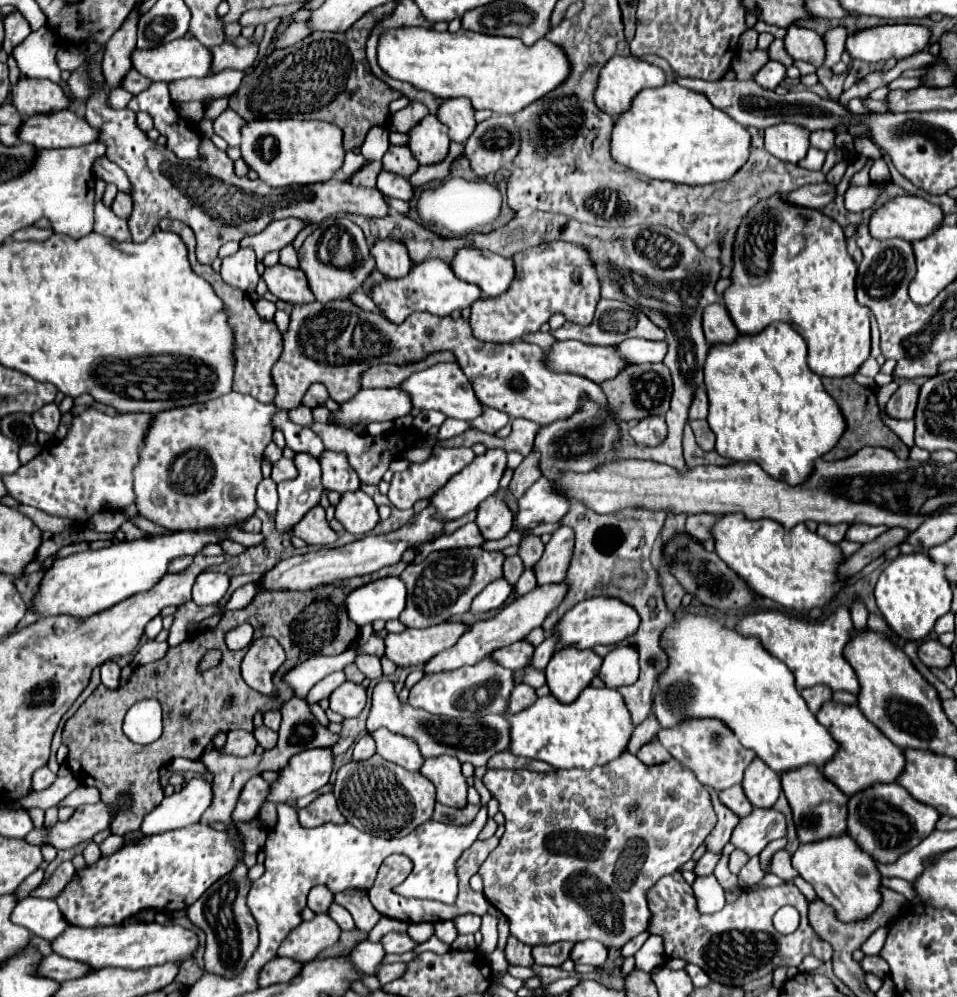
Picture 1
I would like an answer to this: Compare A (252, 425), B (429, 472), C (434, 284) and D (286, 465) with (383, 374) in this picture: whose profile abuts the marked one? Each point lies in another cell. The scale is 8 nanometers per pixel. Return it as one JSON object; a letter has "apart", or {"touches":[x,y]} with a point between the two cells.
{"A":"apart","B":"apart","C":"apart","D":"apart"}

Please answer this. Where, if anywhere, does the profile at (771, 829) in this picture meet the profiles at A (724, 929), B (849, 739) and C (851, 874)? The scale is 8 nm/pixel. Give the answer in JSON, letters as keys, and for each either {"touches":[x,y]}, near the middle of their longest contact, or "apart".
{"A":"apart","B":"apart","C":"apart"}

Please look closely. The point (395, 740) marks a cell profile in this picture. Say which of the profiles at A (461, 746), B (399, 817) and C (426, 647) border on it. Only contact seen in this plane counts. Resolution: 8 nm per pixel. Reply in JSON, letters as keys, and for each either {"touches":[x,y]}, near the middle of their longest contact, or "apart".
{"A":{"touches":[403,736]},"B":{"touches":[396,764]},"C":"apart"}

